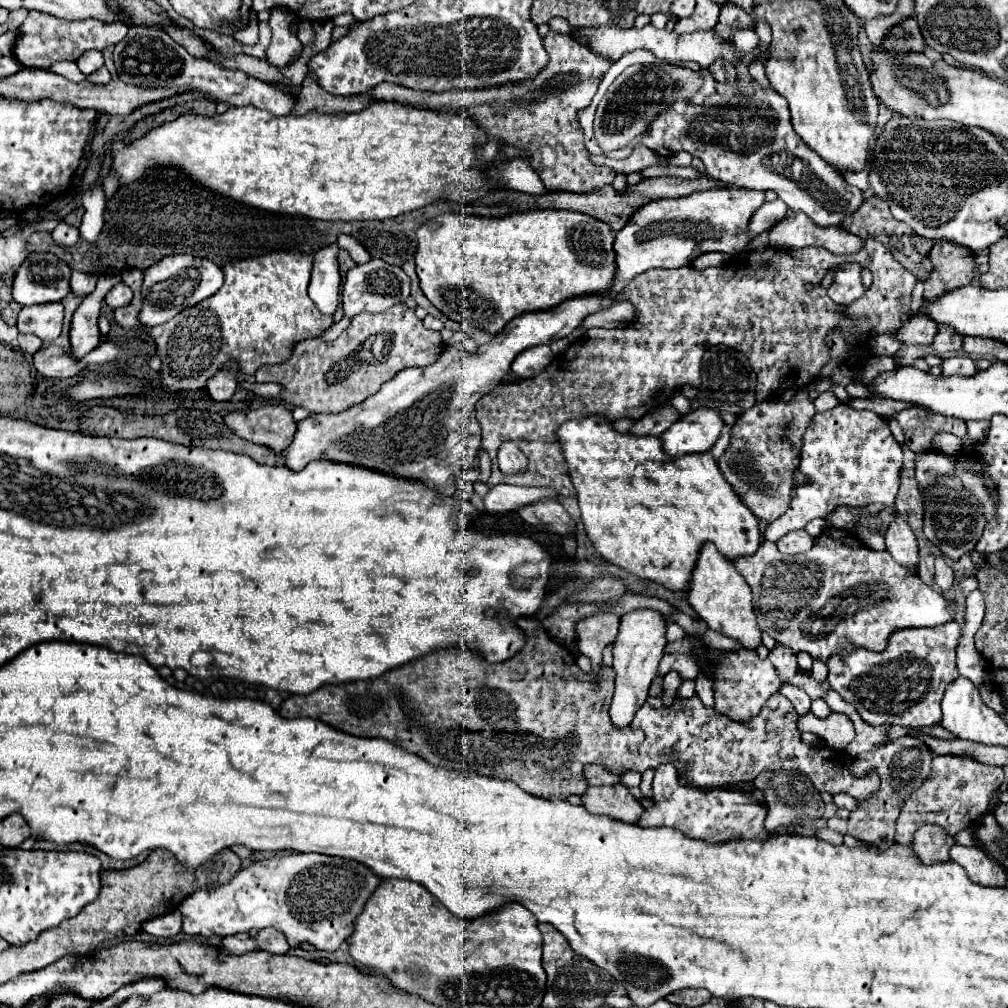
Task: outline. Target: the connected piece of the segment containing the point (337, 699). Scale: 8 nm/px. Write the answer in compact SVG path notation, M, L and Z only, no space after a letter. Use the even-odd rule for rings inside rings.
M518 619L516 627L526 633L526 643L520 653L516 653L516 657L510 657L500 665L484 665L484 659L476 657L476 653L468 649L442 649L440 653L428 653L428 657L420 657L420 661L410 661L390 669L372 681L322 685L310 695L290 695L278 713L284 719L320 719L322 723L356 737L382 737L436 767L472 769L486 777L510 779L526 793L552 801L566 799L568 795L582 795L588 785L582 769L590 763L604 765L610 771L622 775L624 771L642 773L648 767L656 769L662 761L672 761L692 785L702 789L736 787L740 783L754 781L764 771L796 769L806 773L818 791L844 791L858 801L870 797L880 785L876 773L870 773L862 779L852 777L848 769L852 759L846 753L828 746L804 745L800 741L800 731L796 729L798 713L792 709L792 703L778 691L748 723L732 721L716 709L704 707L698 695L682 701L674 699L670 707L662 705L662 697L648 697L644 707L640 707L636 713L634 721L624 729L616 729L608 715L614 693L614 671L602 667L600 679L596 683L592 673L584 675L572 657L566 659L570 653L546 633L538 619Z

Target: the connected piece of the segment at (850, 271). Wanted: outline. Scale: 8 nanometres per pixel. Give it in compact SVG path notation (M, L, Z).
M848 263L848 265L842 265L834 271L836 271L834 283L828 289L828 295L834 303L850 305L858 297L864 295L864 287L862 287L862 281L860 281L860 271L862 271L860 265Z

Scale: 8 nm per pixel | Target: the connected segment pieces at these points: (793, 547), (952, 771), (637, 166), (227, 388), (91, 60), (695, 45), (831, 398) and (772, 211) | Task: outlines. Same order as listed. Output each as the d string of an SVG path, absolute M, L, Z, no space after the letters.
M804 529L786 533L784 537L780 537L780 543L776 543L778 551L780 551L780 553L786 553L786 555L804 553L804 551L812 549L812 545L814 545L814 539L812 539Z
M934 757L932 773L924 781L924 785L920 785L920 789L910 793L908 801L904 801L904 807L900 809L900 817L896 821L896 843L910 845L916 829L926 823L936 823L944 827L944 831L950 835L964 831L988 811L990 799L1000 789L1002 781L1002 767L984 765L972 761L970 757Z
M636 145L634 151L626 159L610 159L606 155L590 155L590 161L594 165L604 165L604 167L614 169L616 173L628 175L628 173L634 173L634 171L640 171L644 167L654 165L656 163L656 153L652 153L644 145Z
M226 367L226 369L218 371L218 375L208 381L206 389L208 389L210 397L216 401L230 401L236 391L236 369Z
M88 51L76 63L78 63L78 67L84 75L92 75L94 71L98 71L104 65L104 57L102 57L100 51Z
M646 25L642 29L630 27L630 29L620 29L620 27L580 27L574 29L572 35L578 37L580 45L592 49L594 53L600 53L604 57L608 57L610 61L618 61L626 51L634 51L634 49L646 49L650 53L654 53L658 59L666 61L666 63L676 63L676 61L694 61L700 65L700 69L708 69L714 61L718 59L726 59L732 65L736 65L738 61L744 61L746 65L752 65L756 59L762 57L762 45L758 43L750 53L740 53L734 45L734 41L730 39L722 39L720 35L716 35L716 31L696 31L696 33L684 33L678 35L674 31L666 31L666 29L656 29L654 25Z
M824 391L824 393L820 393L816 399L814 399L814 407L816 407L816 411L828 411L828 409L832 409L832 407L836 407L840 401L836 399L836 395L832 393L832 391Z
M776 199L772 203L764 203L752 217L750 225L748 225L748 231L758 235L762 231L768 231L772 225L776 225L778 221L782 221L788 213L788 207L784 205L784 201Z

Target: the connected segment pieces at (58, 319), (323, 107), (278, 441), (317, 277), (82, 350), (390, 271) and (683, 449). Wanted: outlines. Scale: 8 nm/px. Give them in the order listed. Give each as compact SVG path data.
M48 303L48 305L32 305L22 307L18 315L18 331L32 333L42 341L50 343L62 333L62 303Z
M307 73L299 93L299 101L291 114L303 115L312 110L323 113L359 112L375 101L365 93L352 97L330 95L316 83L312 73Z
M264 403L254 411L248 409L230 413L224 423L238 437L264 445L274 455L282 455L282 451L292 443L296 431L292 411L288 411L282 403Z
M328 245L314 255L312 279L308 285L308 295L316 303L316 307L326 313L334 315L340 301L340 287L342 279L339 272L338 259L339 247Z
M110 275L110 277L100 277L94 293L86 295L82 299L82 305L76 309L74 319L72 319L72 329L70 329L70 341L72 341L72 353L74 357L82 359L86 353L96 349L102 341L102 335L98 331L98 315L100 315L100 303L104 295L120 281L120 275Z
M370 259L364 265L356 265L348 271L346 283L344 283L344 315L354 317L358 313L380 313L396 303L404 303L410 295L410 279L408 275L394 265L388 265L380 259Z
M696 409L672 423L668 427L668 433L660 435L662 449L670 457L706 453L718 441L722 427L724 421L716 411Z

